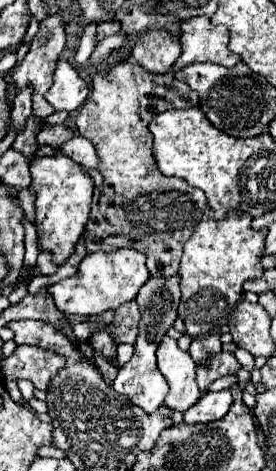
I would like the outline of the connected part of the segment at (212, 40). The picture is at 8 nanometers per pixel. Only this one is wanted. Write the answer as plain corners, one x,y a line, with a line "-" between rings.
198,16
182,22
182,56
174,68
182,68
192,62
212,62
218,66
236,66
240,56
228,48
228,32
222,26
214,26
209,17

